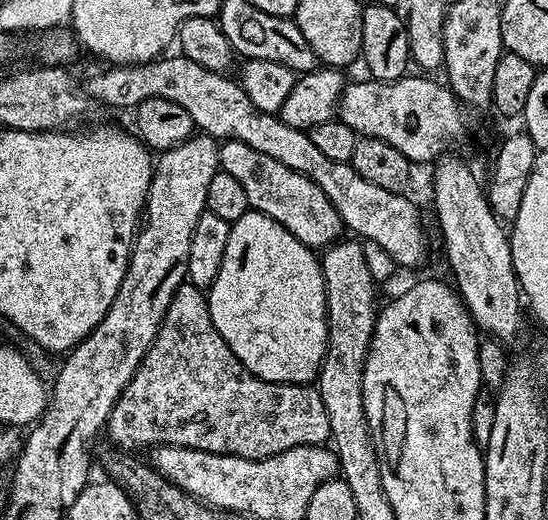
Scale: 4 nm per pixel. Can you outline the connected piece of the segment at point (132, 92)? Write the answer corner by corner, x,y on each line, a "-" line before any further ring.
172,54
134,66
109,66
93,75
83,84
85,94
96,103
111,108
134,109
147,99
174,100
191,116
194,127
218,140
237,141
251,146
265,156
271,156
293,171
307,176
323,190
335,210
339,212
342,225
363,240
378,243
388,252
398,267
413,268
427,256
427,238
416,204
405,194
387,191
369,184
354,172
350,163
328,159
312,143
306,131
283,124
278,115
260,112
243,92
236,79
211,72
182,54

